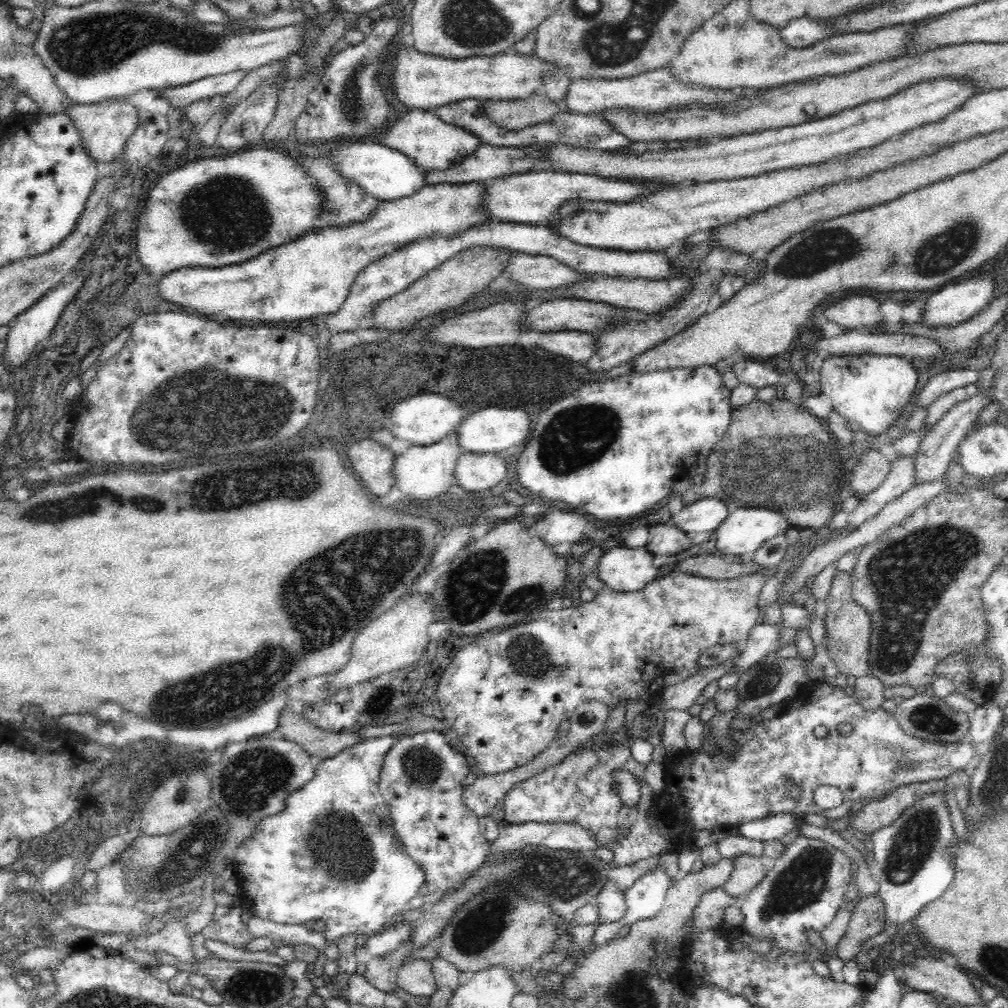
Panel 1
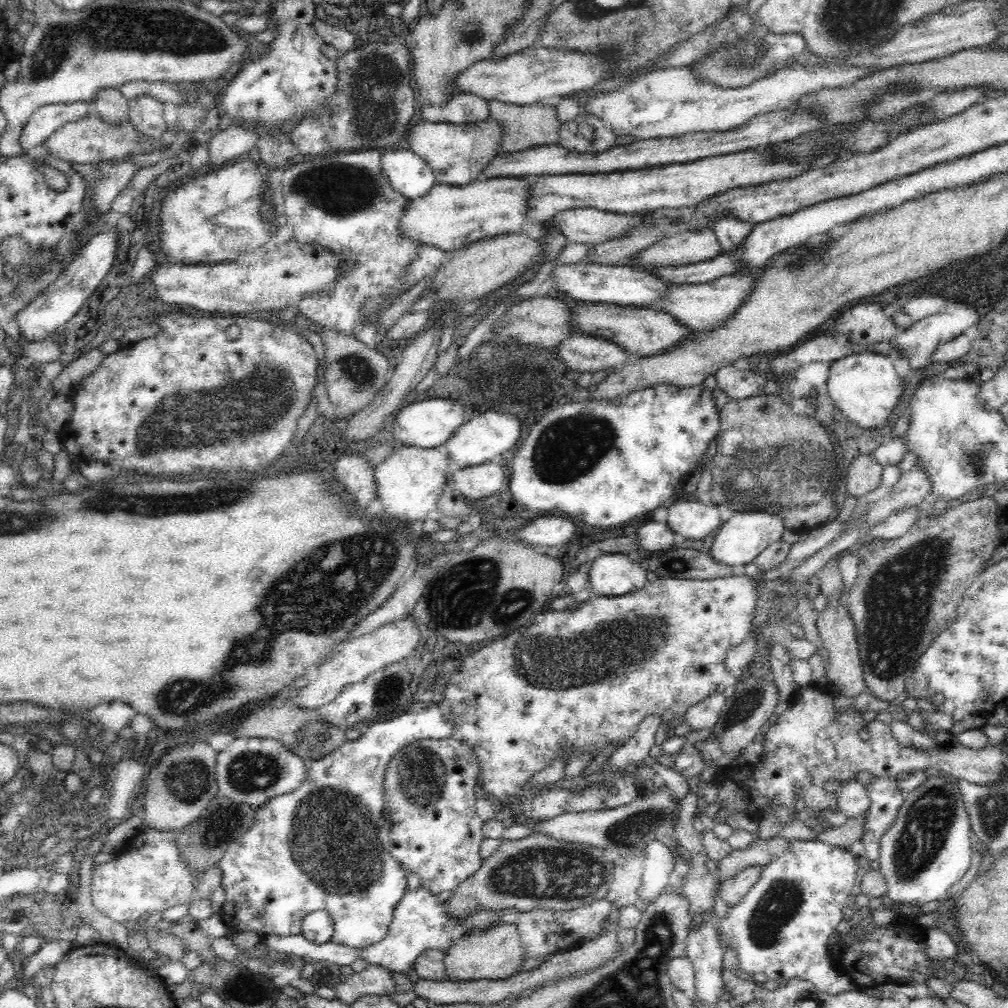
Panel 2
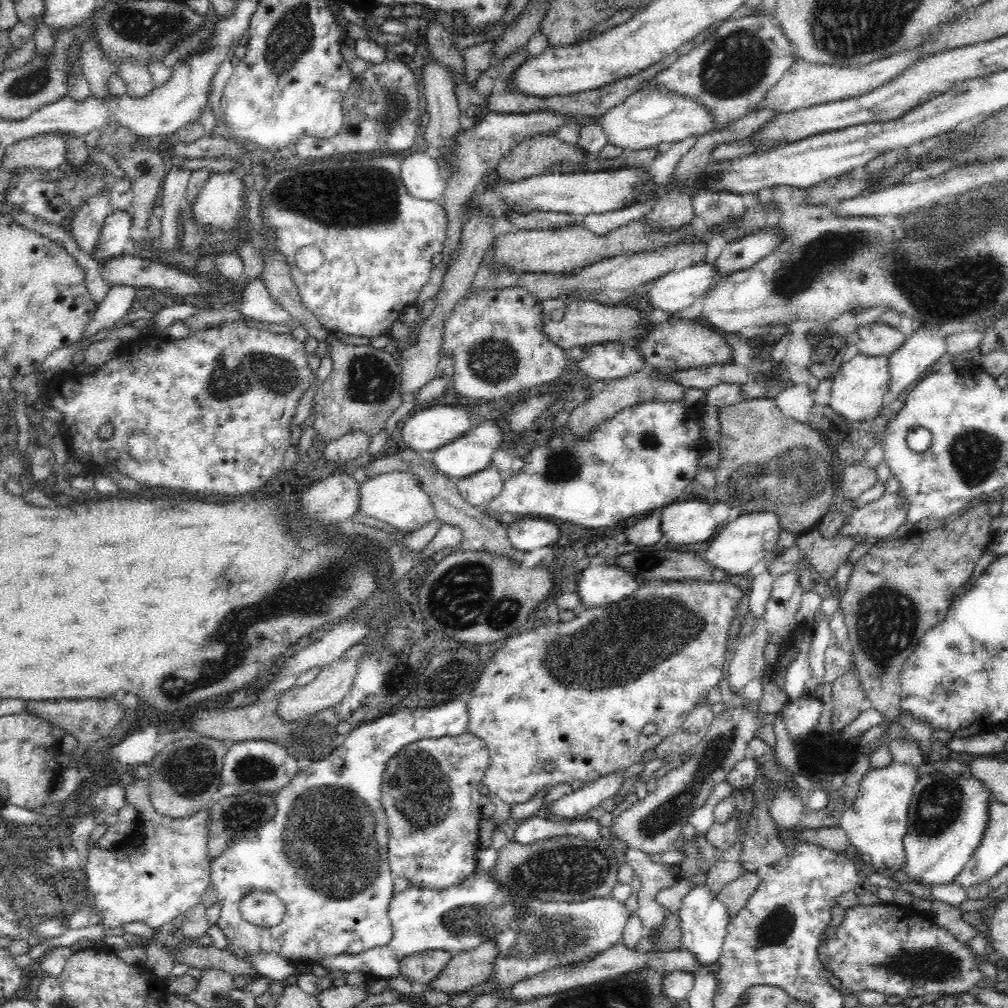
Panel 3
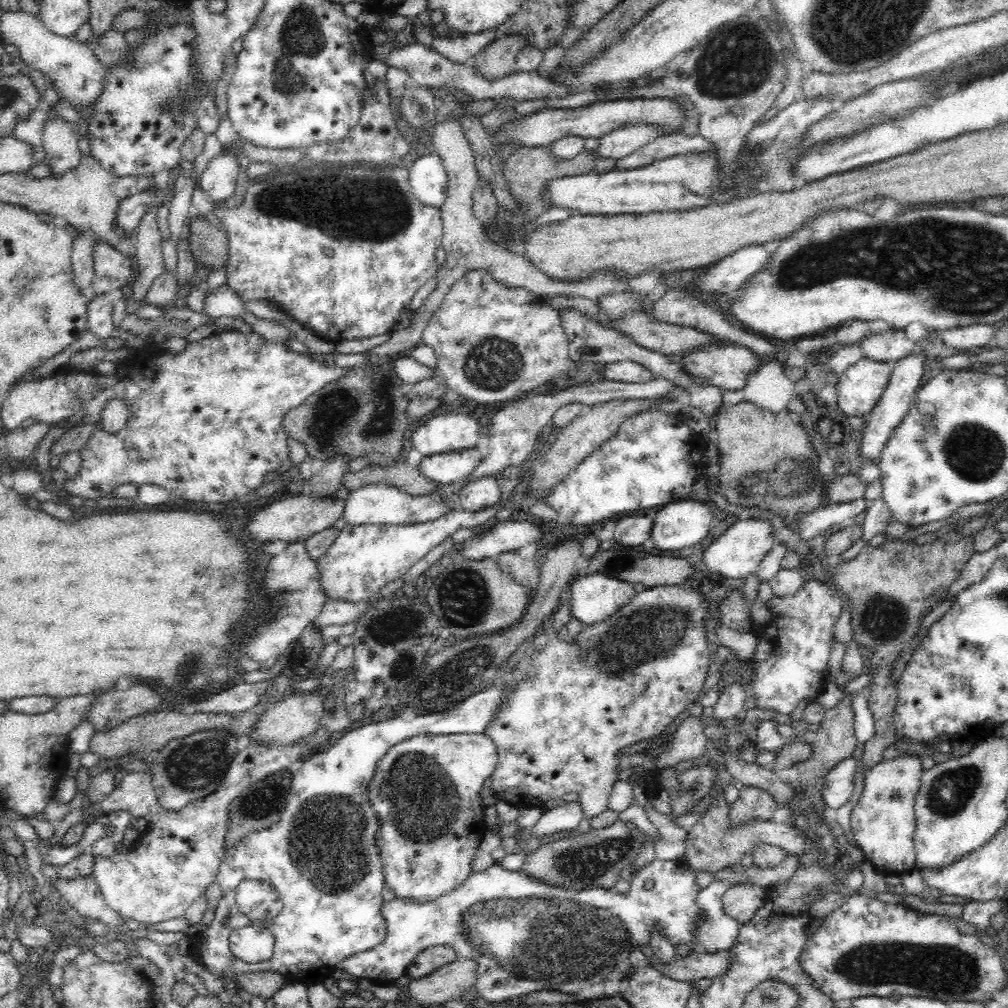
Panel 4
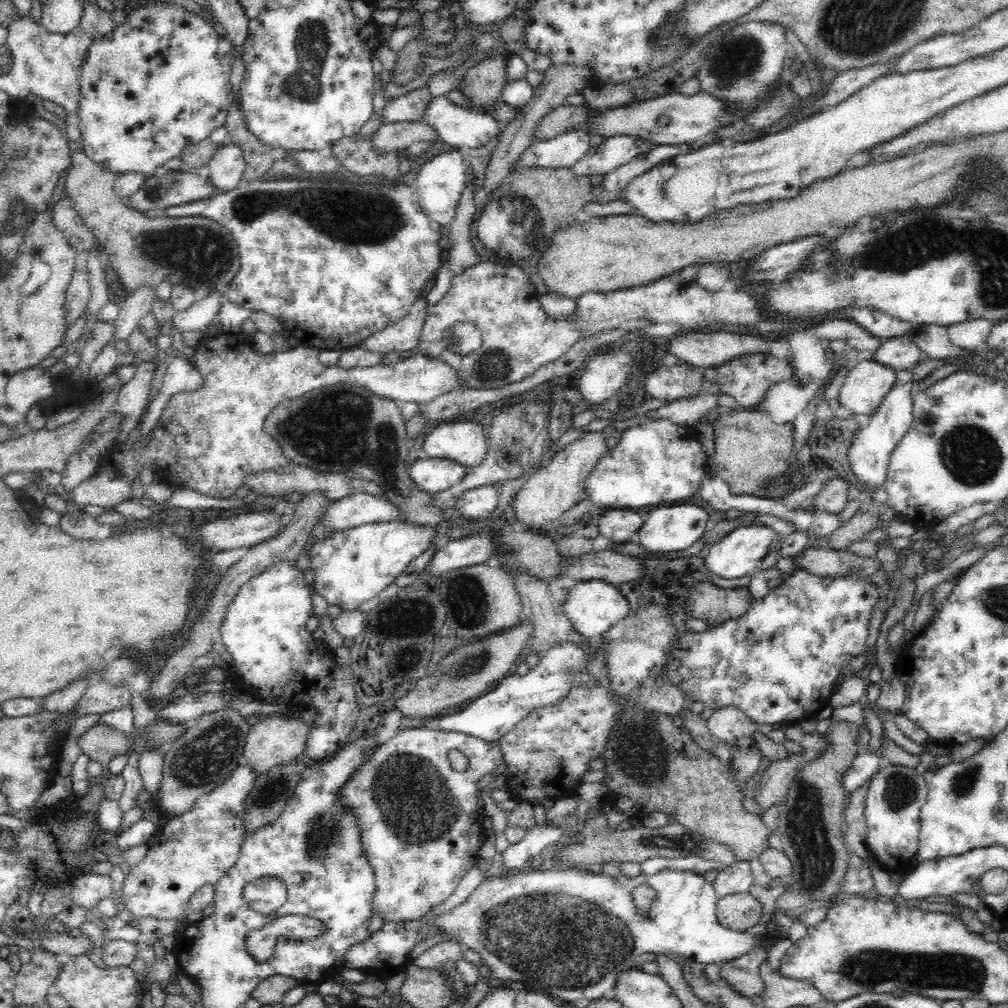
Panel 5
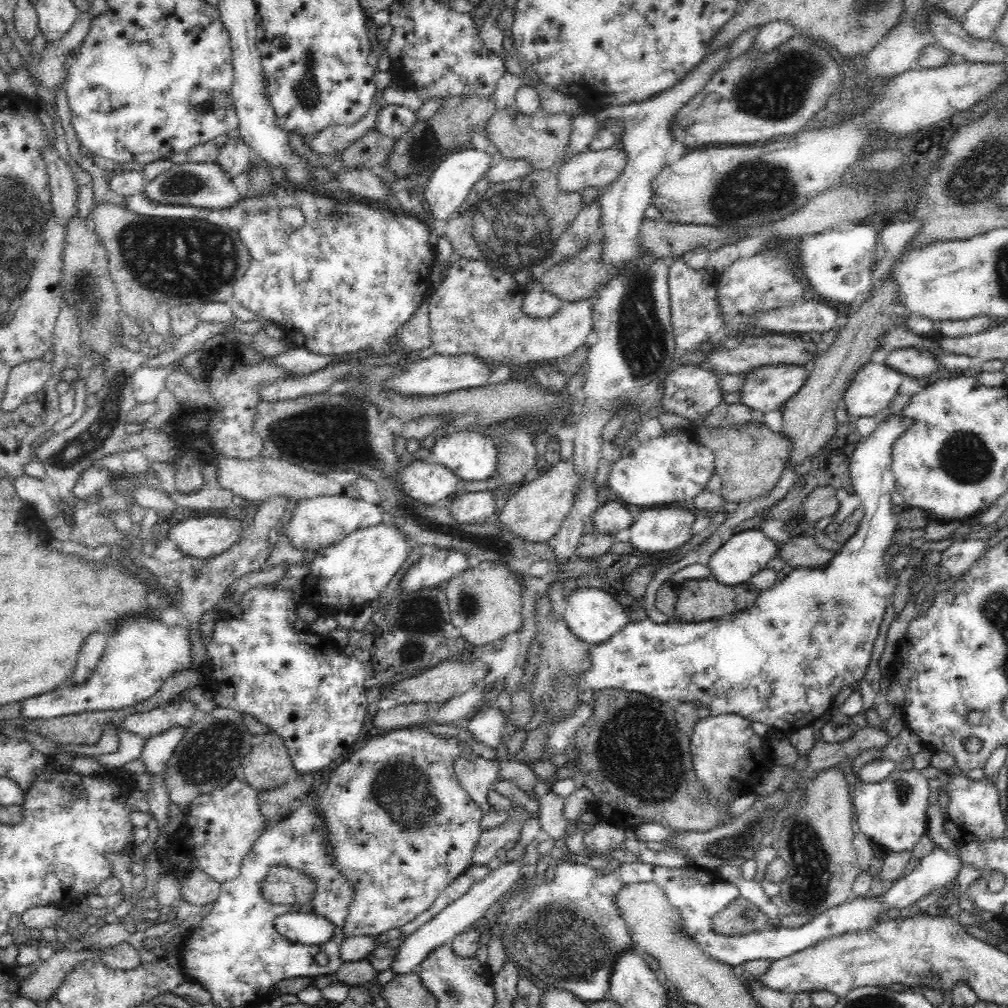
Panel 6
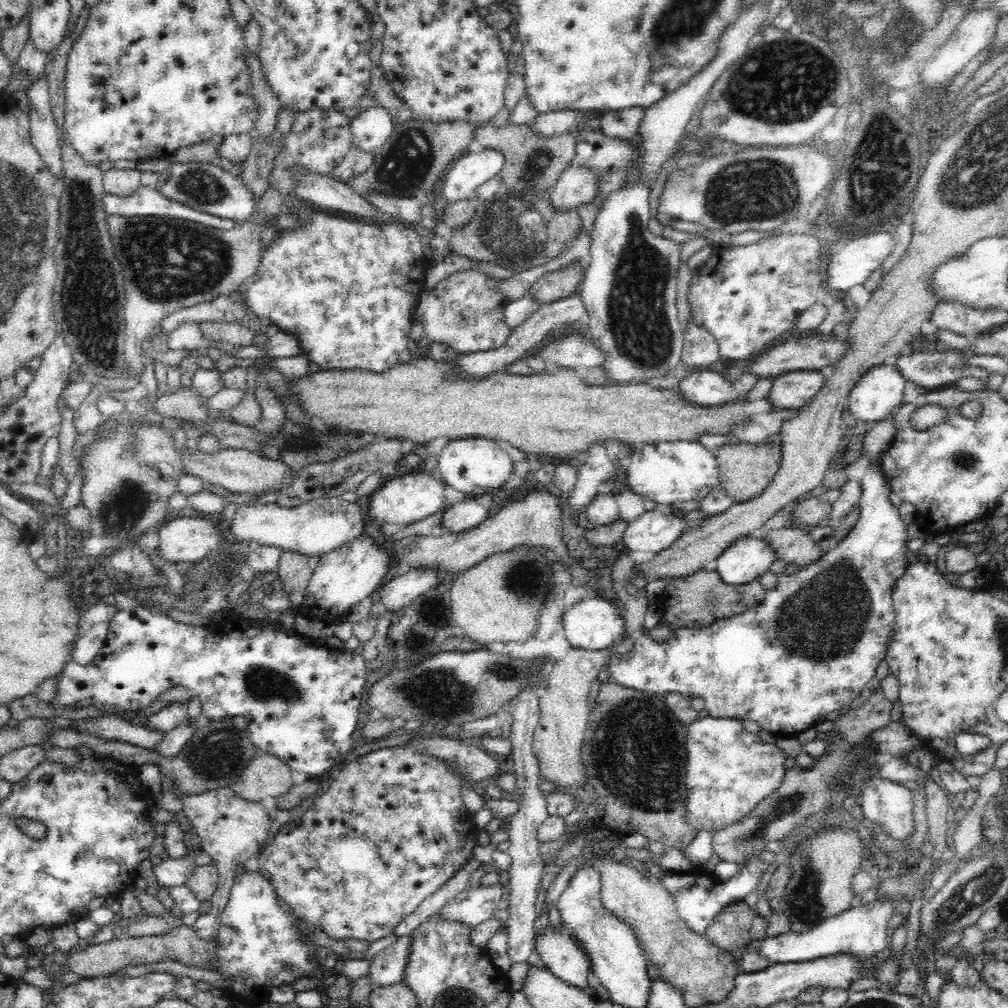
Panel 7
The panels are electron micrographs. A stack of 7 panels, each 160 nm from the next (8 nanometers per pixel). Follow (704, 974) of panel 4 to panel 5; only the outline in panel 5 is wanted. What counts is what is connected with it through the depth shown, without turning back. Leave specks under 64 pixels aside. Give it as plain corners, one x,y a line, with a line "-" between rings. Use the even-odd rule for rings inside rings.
756,949
726,964
722,963
719,965
721,975
718,978
744,997
763,997
765,984
759,973
759,966
767,957
766,951

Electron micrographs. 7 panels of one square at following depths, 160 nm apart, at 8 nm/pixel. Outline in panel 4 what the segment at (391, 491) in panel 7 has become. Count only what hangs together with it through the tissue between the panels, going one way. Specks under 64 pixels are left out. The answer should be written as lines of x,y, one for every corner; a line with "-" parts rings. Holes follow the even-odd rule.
477,448
447,452
424,457
417,468
422,475
444,488
461,482
476,468
480,458

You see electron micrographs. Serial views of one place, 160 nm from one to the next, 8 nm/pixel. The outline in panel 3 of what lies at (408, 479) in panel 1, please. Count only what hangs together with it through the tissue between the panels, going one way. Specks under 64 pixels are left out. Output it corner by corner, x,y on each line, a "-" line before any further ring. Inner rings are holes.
402,471
379,474
366,479
358,488
358,508
356,512
363,516
370,516
382,520
400,531
418,530
424,524
436,520
435,510
428,495
416,485
416,479

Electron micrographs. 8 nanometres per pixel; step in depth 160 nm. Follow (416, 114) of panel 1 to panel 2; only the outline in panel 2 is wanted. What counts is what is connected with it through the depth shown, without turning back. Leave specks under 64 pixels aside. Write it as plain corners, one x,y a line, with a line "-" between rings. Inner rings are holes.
490,116
480,122
428,123
416,120
408,132
410,148
432,167
438,184
463,187
472,181
483,181
485,168
500,154
503,126

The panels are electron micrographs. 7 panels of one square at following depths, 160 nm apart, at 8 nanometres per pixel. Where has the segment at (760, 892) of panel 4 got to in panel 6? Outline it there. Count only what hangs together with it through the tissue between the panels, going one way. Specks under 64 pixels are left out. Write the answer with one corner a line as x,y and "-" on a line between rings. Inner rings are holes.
738,896
712,918
712,930
724,937
744,936
766,930
768,915
751,901

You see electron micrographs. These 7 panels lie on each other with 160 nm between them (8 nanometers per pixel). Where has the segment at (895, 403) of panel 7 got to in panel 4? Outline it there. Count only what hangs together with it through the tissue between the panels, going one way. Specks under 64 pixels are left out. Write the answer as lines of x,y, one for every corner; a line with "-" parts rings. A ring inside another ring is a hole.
866,357
852,363
837,380
839,410
846,416
862,417
871,412
892,374
893,365

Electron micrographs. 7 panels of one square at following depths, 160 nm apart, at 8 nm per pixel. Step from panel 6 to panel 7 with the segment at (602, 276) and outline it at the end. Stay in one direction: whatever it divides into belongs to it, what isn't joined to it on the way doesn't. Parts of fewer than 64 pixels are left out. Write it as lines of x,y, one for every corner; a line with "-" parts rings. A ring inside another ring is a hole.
570,268
544,274
532,284
526,295
540,304
551,303
574,295
574,292
580,290
583,272
581,268

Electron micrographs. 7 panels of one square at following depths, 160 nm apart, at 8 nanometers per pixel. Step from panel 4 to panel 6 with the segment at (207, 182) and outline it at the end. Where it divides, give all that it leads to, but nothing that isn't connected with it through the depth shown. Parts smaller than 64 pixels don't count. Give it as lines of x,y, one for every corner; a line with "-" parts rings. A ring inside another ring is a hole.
228,136
228,140
219,147
219,155
216,162
225,170
230,178
236,178
248,169
251,160
252,149
240,136

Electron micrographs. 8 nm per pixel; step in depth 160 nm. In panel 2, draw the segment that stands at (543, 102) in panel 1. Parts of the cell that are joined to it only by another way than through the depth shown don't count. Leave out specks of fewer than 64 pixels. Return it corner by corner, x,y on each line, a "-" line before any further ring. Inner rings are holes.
486,100
486,102
488,103
489,116
503,126
503,141
500,146
502,155
519,153
544,145
561,145
559,144
561,139
559,130
562,124
557,119
557,110
554,107
548,107
543,102
524,106
504,103
499,100

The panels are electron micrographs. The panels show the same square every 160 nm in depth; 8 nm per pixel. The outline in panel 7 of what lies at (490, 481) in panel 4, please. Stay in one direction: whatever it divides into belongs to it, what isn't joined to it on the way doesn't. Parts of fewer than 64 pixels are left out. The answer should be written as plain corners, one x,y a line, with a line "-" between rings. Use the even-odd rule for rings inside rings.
467,498
444,510
438,531
458,534
480,526
489,517
490,514
478,504
476,498

